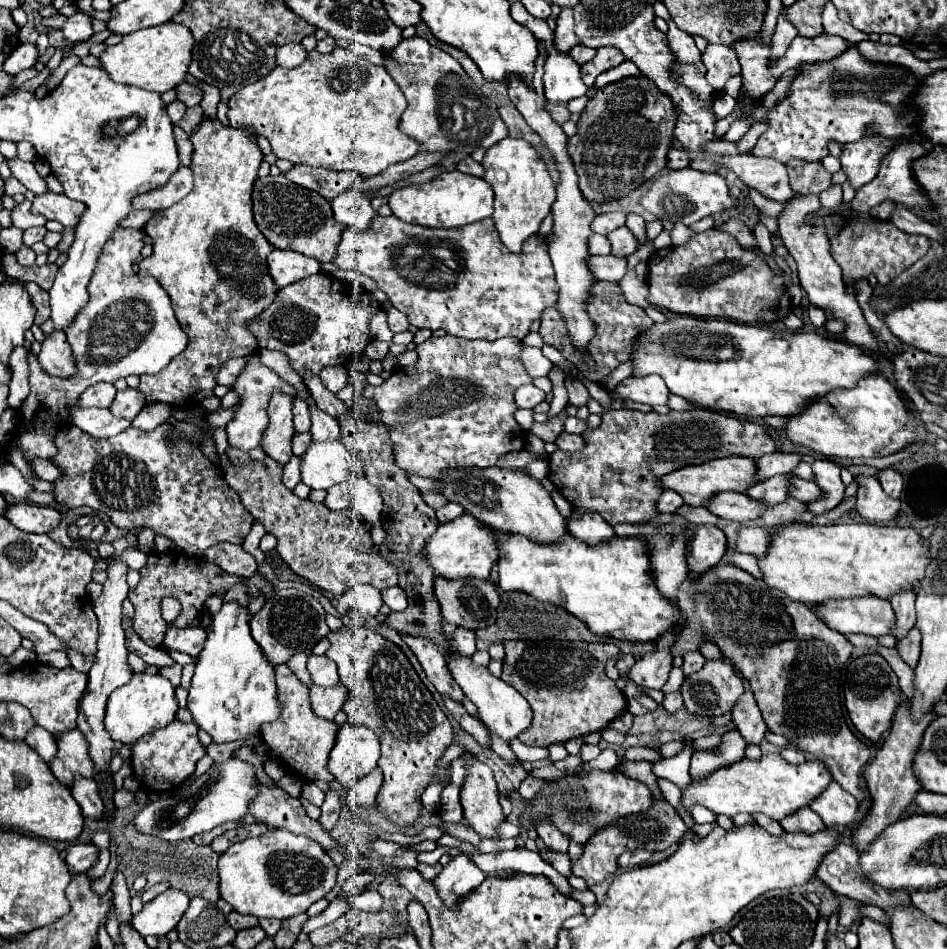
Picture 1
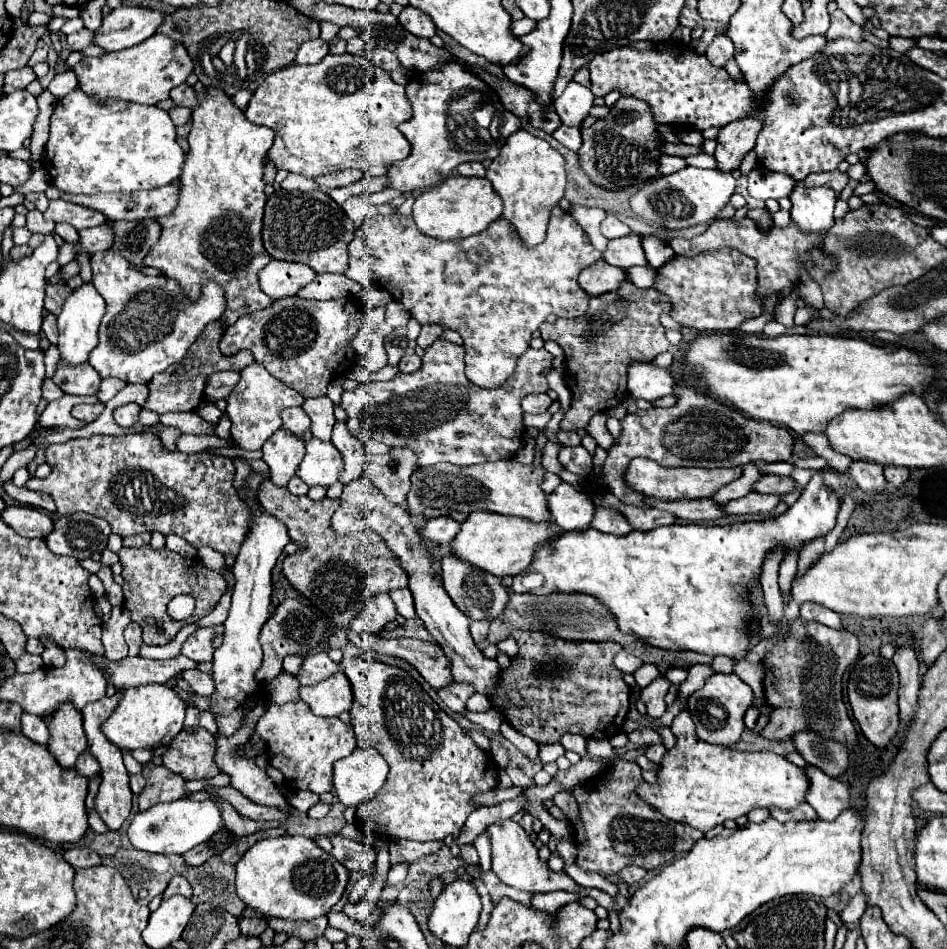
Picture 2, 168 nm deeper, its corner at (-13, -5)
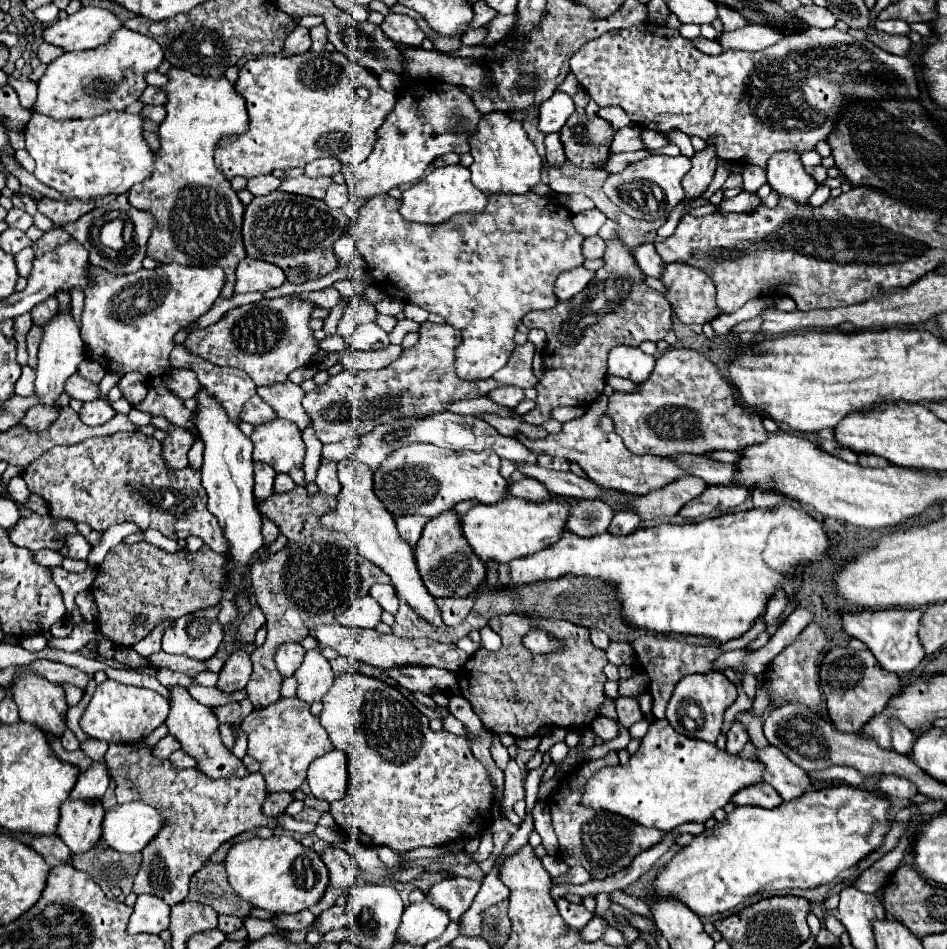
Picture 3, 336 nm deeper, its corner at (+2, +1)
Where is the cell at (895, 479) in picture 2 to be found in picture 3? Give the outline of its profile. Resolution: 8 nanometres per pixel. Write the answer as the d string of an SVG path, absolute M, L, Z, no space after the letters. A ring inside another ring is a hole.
M859 454L859 464L865 466L865 468L885 468L889 466L889 462L881 456L875 456L875 454Z

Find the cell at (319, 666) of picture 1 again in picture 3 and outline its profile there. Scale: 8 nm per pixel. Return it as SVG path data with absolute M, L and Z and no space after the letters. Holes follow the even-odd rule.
M287 642L287 644L281 644L277 648L277 652L275 652L275 664L277 664L279 672L283 674L283 678L293 676L293 672L299 668L303 656L305 656L303 646L295 644L295 642Z

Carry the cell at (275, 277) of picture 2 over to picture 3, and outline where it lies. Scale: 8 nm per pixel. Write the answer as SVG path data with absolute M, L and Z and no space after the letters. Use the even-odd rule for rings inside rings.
M243 258L237 266L237 278L235 278L235 294L243 292L267 292L271 288L277 288L285 282L285 274L269 262L255 260L255 258Z

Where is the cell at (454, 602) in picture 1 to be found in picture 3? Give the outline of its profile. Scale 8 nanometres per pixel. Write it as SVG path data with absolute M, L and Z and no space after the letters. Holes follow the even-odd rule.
M455 510L443 512L441 516L435 516L433 520L425 524L421 538L417 540L413 548L413 556L415 556L415 564L417 564L417 570L421 574L425 588L429 588L429 594L435 598L469 596L485 580L485 564L469 548L461 532L459 514Z

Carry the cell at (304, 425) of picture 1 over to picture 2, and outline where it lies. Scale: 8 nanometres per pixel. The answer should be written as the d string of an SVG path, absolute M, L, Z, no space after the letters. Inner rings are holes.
M288 408L288 410L282 410L282 426L292 430L294 434L304 434L310 430L312 422L304 410Z

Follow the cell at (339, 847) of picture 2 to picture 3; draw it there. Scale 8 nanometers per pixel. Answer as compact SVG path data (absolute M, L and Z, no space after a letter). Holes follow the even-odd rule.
M329 846L321 858L329 870L329 886L347 888L347 886L355 884L359 868L345 850Z

